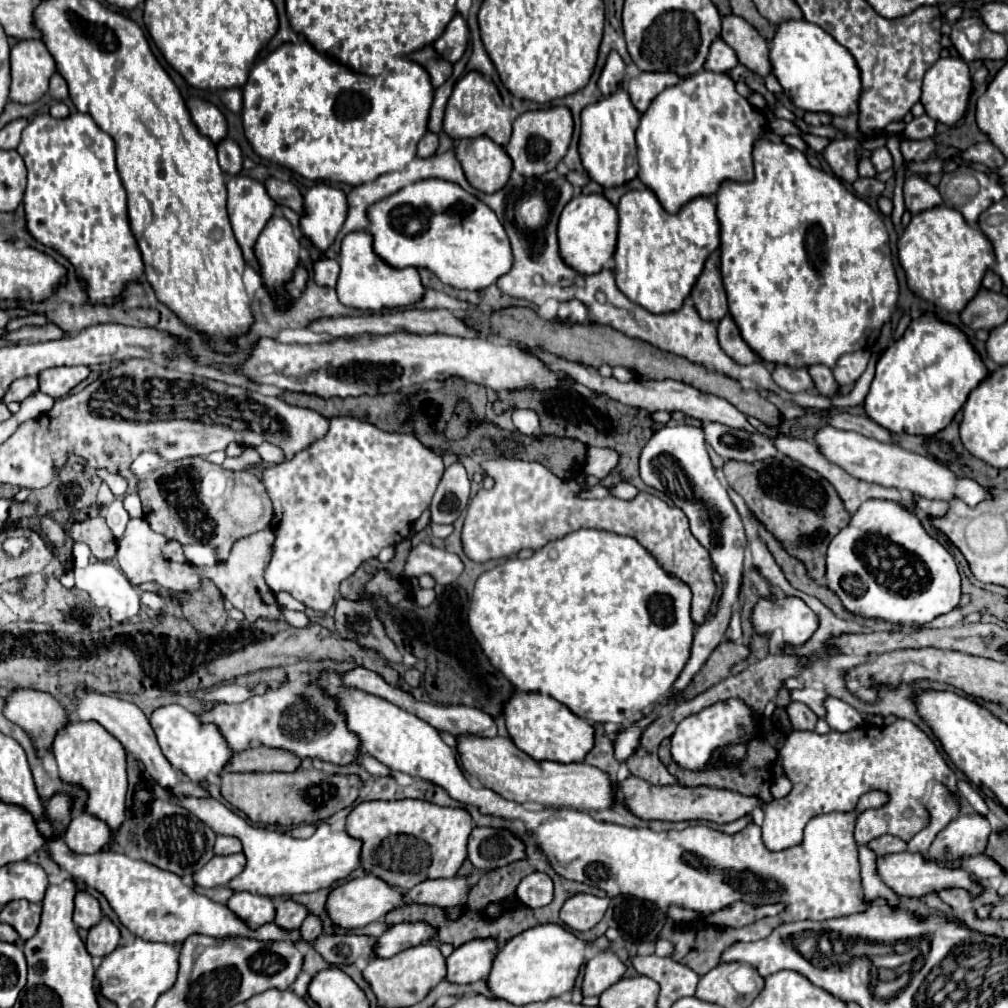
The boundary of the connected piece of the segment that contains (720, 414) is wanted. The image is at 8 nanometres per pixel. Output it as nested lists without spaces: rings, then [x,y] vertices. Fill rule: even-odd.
[[[535,349],[535,353],[539,355],[539,359],[543,359],[553,369],[565,371],[577,383],[581,383],[589,389],[595,389],[599,393],[605,393],[619,403],[625,403],[625,405],[631,405],[631,407],[641,407],[641,409],[647,409],[649,413],[659,411],[659,409],[661,411],[683,411],[685,415],[691,415],[691,417],[701,419],[705,423],[717,421],[717,423],[723,423],[723,425],[729,425],[729,427],[735,427],[735,429],[757,433],[757,429],[747,421],[747,415],[741,413],[737,407],[733,407],[729,401],[725,401],[721,397],[715,397],[715,395],[709,395],[709,393],[701,393],[695,387],[689,387],[685,383],[679,383],[679,381],[637,381],[637,379],[633,379],[629,383],[619,383],[615,377],[603,379],[599,375],[599,371],[593,369],[593,367],[585,367],[585,365],[579,365],[579,363],[569,363],[565,359],[557,359],[557,357],[541,351],[541,349]]]

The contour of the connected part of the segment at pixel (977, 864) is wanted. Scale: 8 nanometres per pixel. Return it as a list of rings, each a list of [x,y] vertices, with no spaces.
[[[977,855],[977,857],[971,857],[971,859],[963,859],[961,861],[963,865],[967,865],[975,875],[979,877],[995,877],[995,875],[1003,875],[1003,869],[991,861],[989,857],[985,855]]]

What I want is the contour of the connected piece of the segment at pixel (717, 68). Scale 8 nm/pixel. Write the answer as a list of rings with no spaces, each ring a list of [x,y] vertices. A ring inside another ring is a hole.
[[[715,39],[709,47],[709,55],[705,61],[705,69],[707,71],[715,71],[715,73],[725,73],[729,69],[733,69],[737,65],[737,55],[735,51],[725,45],[721,39]]]

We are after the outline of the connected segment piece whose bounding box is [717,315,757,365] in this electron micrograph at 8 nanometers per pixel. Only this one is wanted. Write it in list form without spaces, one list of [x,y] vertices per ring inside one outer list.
[[[727,315],[727,317],[723,317],[723,319],[719,321],[717,331],[719,331],[721,349],[723,349],[731,359],[735,359],[735,361],[741,363],[741,365],[749,365],[749,363],[757,361],[755,351],[743,341],[741,331],[739,331],[739,327],[735,325],[735,321],[733,321],[731,315]]]

